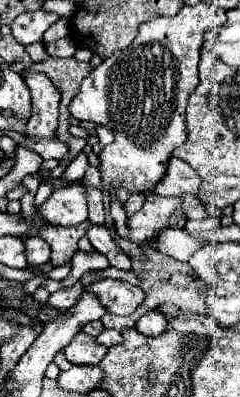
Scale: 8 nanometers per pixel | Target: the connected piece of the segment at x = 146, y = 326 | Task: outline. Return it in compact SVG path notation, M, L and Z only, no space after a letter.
M149 309L139 321L137 321L137 331L141 331L143 335L157 335L157 333L163 333L167 325L167 319L165 315L159 311L159 309Z

